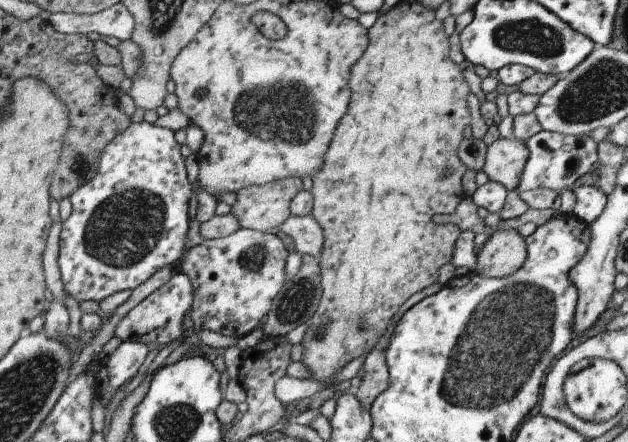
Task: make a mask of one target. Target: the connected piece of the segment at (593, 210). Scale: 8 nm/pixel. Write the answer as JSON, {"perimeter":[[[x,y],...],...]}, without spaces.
{"perimeter":[[[595,185],[571,186],[570,190],[575,199],[571,214],[589,225],[604,209],[606,196]]]}

